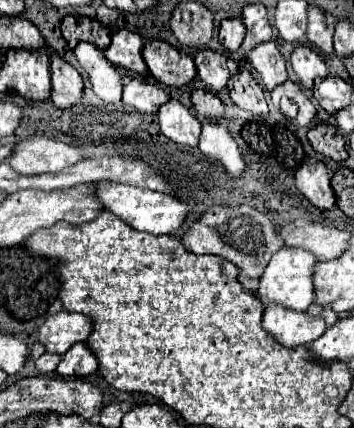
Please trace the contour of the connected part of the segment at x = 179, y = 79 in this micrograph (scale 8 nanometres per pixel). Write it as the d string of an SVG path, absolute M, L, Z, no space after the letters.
M146 42L142 56L150 74L164 86L190 86L198 76L194 60L166 42Z

